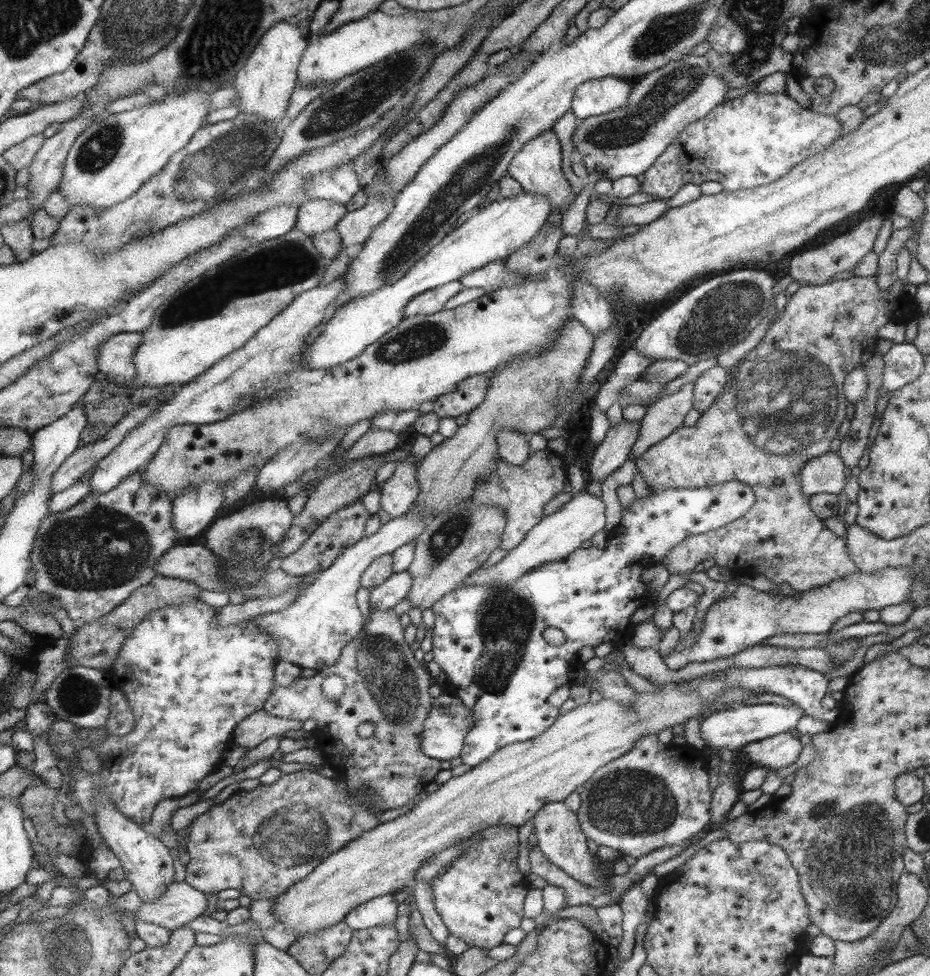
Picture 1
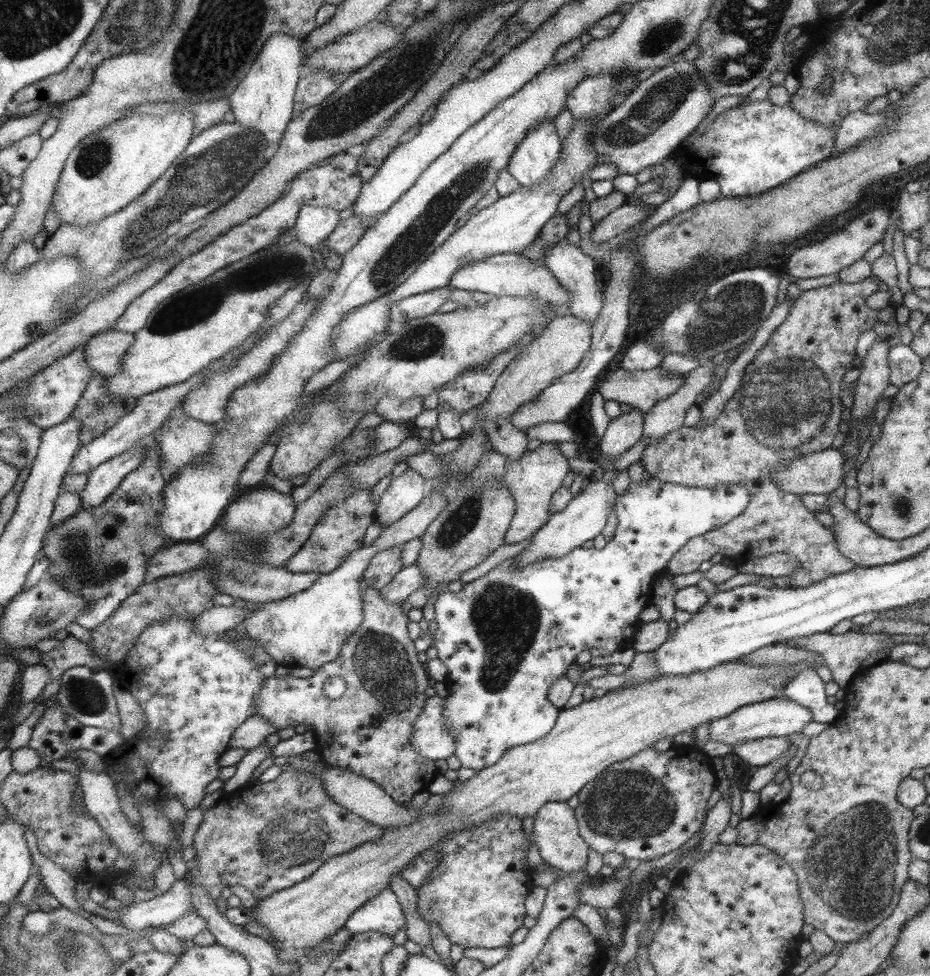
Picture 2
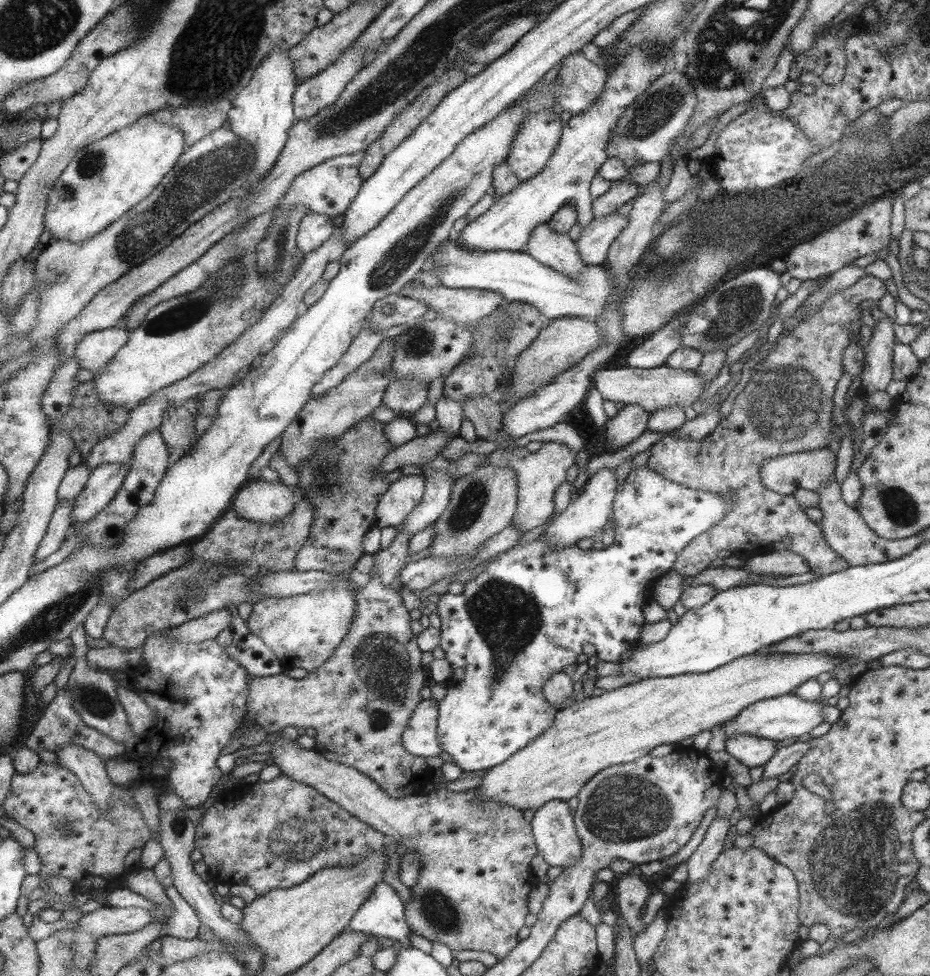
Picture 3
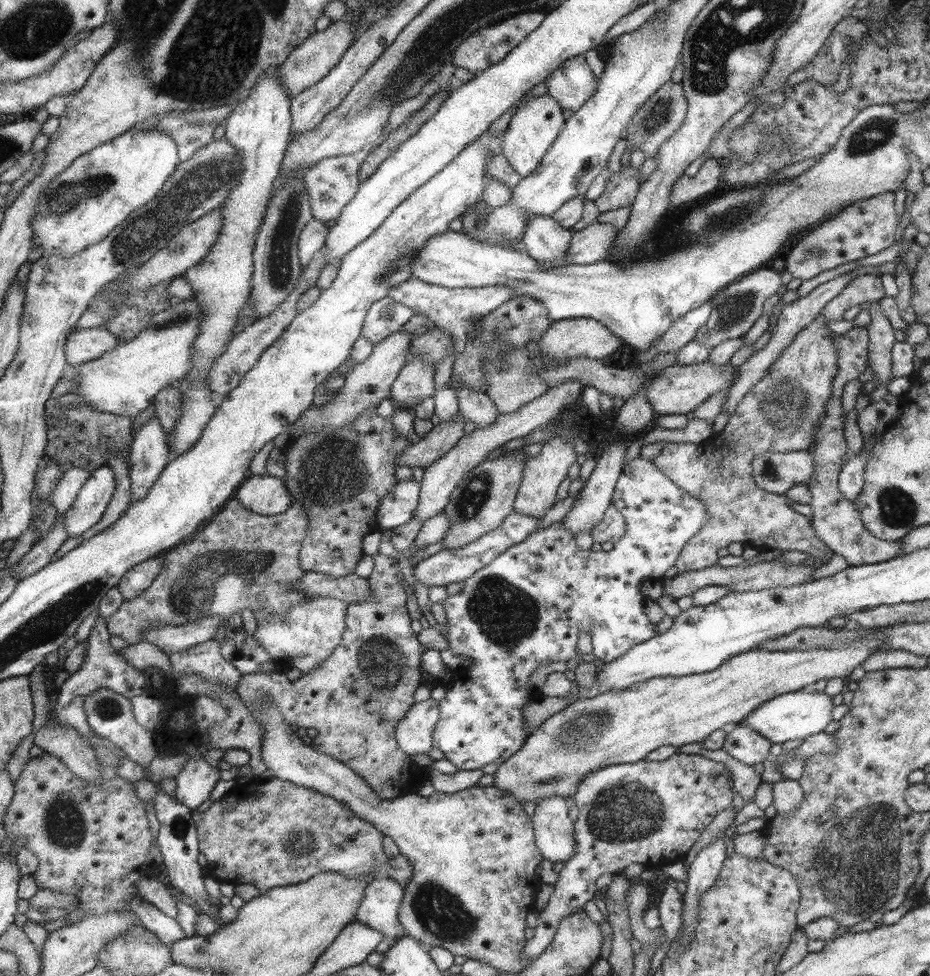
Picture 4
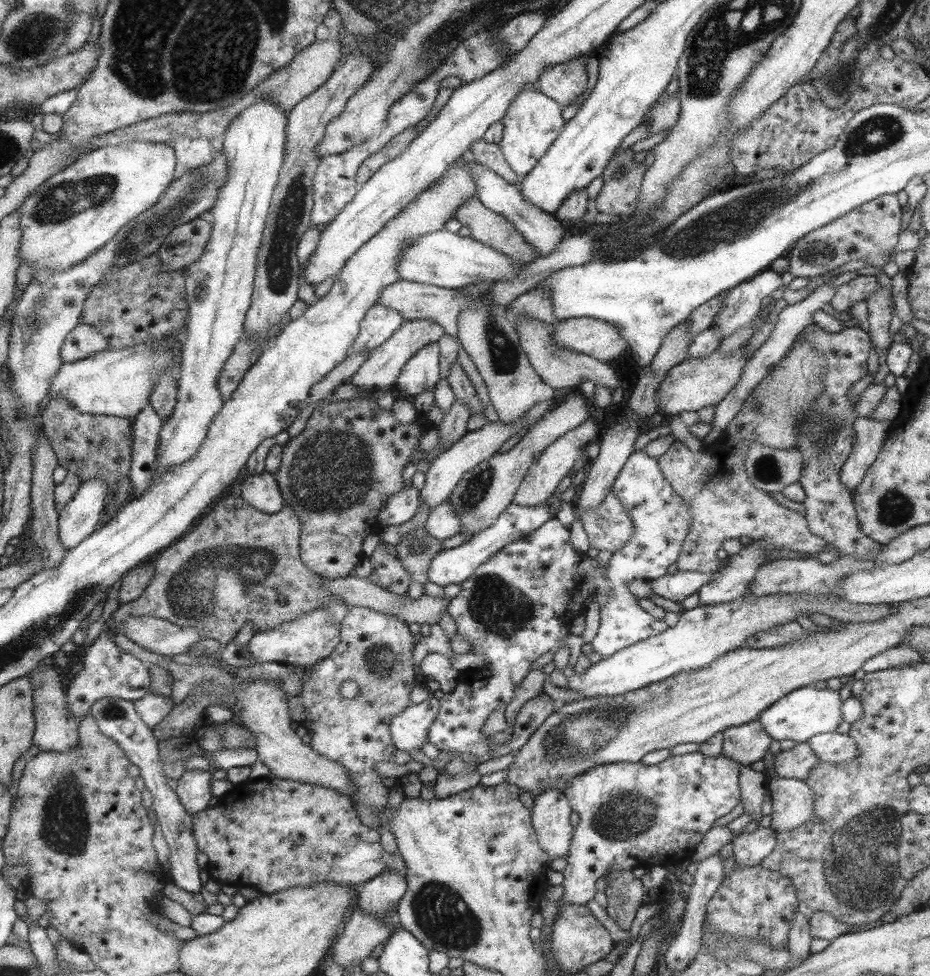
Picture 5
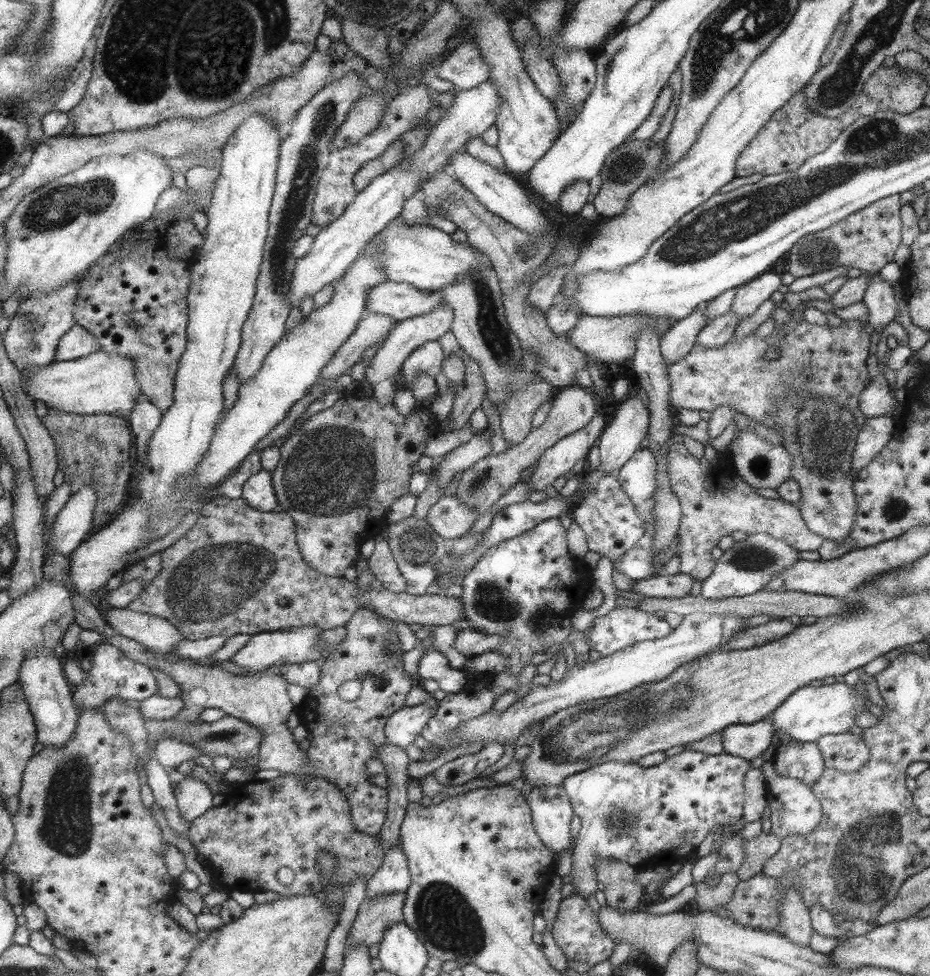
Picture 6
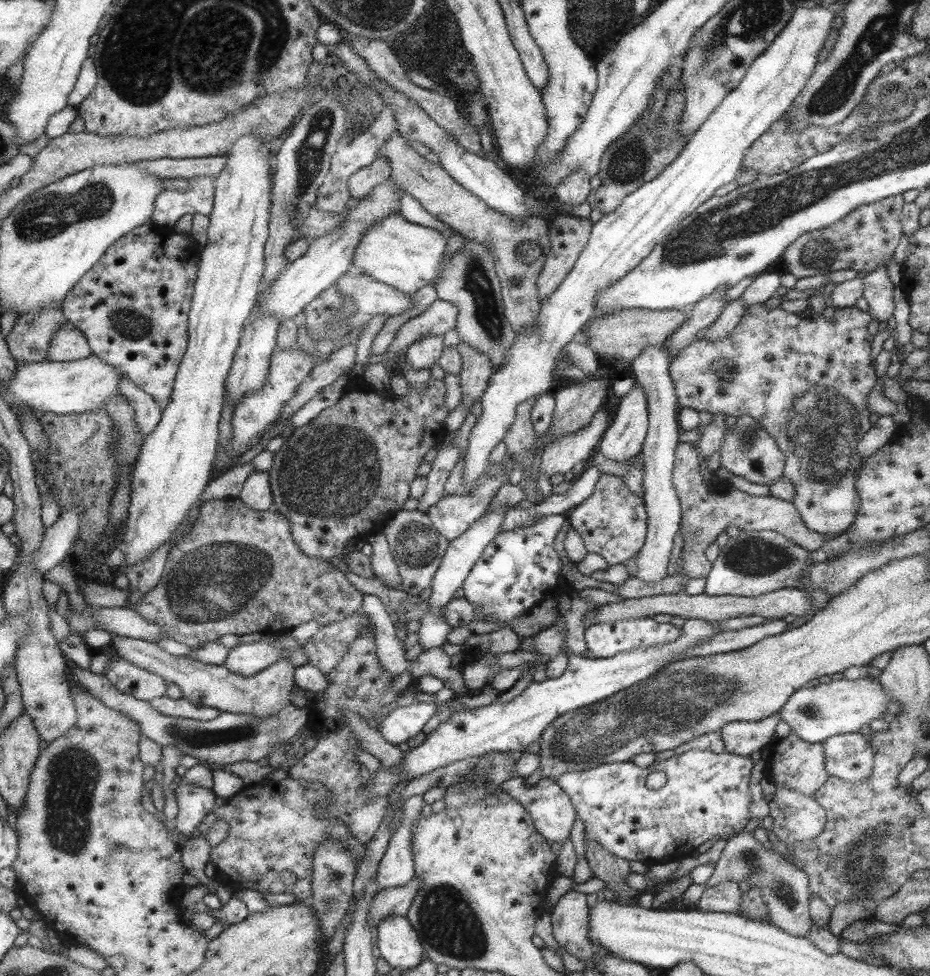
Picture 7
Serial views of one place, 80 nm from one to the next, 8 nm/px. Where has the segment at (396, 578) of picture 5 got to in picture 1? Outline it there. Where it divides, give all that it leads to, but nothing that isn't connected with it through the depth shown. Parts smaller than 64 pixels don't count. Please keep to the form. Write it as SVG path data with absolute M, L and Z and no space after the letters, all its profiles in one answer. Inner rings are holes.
M371 610L369 616L367 616L366 623L364 627L360 630L359 633L356 634L355 637L352 638L351 641L348 642L347 645L343 646L340 650L340 656L338 660L333 665L324 666L318 670L311 677L301 677L299 681L295 682L295 684L281 686L280 684L275 684L272 686L271 693L267 700L265 700L262 710L264 710L267 714L271 716L277 716L279 718L286 718L287 720L299 720L299 722L303 722L304 720L313 720L315 723L315 728L313 730L316 748L322 754L323 763L328 765L331 770L337 776L341 776L344 782L346 780L347 790L349 792L356 791L361 787L365 787L368 791L375 793L378 796L380 802L378 802L378 806L376 806L376 810L374 812L383 812L383 810L391 810L392 808L399 808L399 806L403 806L415 794L419 794L424 792L424 788L433 781L433 777L437 772L439 772L439 761L436 759L428 758L424 752L421 752L421 732L423 732L423 724L432 708L432 700L427 696L427 688L431 686L431 678L429 678L429 674L421 668L421 664L417 662L417 660L413 660L413 652L411 652L411 648L407 646L407 642L405 642L405 638L403 638L403 628L401 628L401 624L399 624L399 617L393 610ZM331 674L336 674L340 676L344 682L344 691L341 693L341 696L336 700L326 699L323 695L321 695L320 684L323 678L327 678L327 676ZM363 722L373 722L373 732L369 737L361 738L357 735L357 726L359 724L363 724Z

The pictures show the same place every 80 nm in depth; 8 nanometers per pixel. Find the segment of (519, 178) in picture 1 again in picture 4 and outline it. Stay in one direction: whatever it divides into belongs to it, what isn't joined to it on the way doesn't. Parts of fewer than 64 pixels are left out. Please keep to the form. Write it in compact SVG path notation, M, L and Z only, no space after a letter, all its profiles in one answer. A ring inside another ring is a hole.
M526 94L516 103L516 112L510 116L511 120L503 133L500 153L519 176L524 177L535 172L544 154L564 129L564 118L557 103L556 99L546 95L526 97Z

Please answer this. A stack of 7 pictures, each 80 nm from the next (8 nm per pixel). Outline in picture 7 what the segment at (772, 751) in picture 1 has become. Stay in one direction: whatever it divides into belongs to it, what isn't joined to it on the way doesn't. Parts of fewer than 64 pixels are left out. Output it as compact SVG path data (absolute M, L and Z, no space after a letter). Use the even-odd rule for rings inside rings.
M779 713L755 722L728 722L720 729L720 737L724 742L724 751L741 757L749 757L753 752L769 746L769 738L773 736L773 728L777 726Z

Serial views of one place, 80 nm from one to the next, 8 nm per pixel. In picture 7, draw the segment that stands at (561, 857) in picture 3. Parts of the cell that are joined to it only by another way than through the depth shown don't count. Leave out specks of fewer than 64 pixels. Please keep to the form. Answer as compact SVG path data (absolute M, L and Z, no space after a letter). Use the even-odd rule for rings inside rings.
M510 777L508 781L502 782L500 788L503 792L511 794L529 814L532 814L532 822L536 825L536 830L549 842L562 844L569 836L569 830L575 822L575 811L572 801L564 793L562 787L553 779L541 777L538 782L527 788L525 778Z

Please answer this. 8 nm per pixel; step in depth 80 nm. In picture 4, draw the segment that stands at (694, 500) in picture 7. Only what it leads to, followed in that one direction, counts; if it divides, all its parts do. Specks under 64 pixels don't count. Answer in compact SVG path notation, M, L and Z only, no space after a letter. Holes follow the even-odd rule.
M865 274L853 278L837 296L834 296L823 307L811 324L797 333L793 342L781 352L780 357L769 365L766 375L752 386L752 389L741 400L741 404L735 407L721 432L699 444L665 442L660 453L651 460L677 487L685 490L685 493L693 496L693 499L701 501L707 511L705 524L688 540L676 559L674 567L678 573L698 571L717 565L717 550L727 548L734 542L745 546L748 554L769 550L795 550L804 554L806 559L812 561L816 566L826 563L833 556L833 552L820 539L817 539L811 520L794 512L789 507L785 496L773 495L757 488L751 474L751 460L753 455L760 455L767 451L786 453L806 450L809 445L812 445L814 439L812 432L820 418L824 417L824 406L832 393L832 380L837 372L836 350L832 345L832 338L835 335L827 330L825 321L842 320L843 312L851 306L857 306L863 302L877 302L883 297L883 287L879 276Z

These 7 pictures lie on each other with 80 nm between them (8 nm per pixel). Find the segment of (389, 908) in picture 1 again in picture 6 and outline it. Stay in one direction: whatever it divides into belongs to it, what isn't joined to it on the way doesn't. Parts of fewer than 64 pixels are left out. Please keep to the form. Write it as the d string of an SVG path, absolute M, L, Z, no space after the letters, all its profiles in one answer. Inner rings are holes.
M399 840L385 850L383 861L366 883L366 898L379 898L384 894L404 893L411 884L408 858Z

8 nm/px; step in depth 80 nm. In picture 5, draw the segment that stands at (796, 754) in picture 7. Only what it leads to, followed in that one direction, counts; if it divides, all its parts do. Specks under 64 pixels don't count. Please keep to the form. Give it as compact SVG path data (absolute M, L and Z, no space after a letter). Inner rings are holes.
M796 743L789 750L779 750L774 755L774 774L781 778L796 778L804 781L819 759L807 743Z

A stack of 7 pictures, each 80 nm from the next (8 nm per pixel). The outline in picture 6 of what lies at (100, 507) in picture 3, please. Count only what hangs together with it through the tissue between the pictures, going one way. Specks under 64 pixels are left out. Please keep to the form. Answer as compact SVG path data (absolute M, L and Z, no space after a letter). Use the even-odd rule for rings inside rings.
M87 486L72 496L63 511L52 524L53 538L49 540L49 551L67 558L77 551L91 535L97 508L97 491Z

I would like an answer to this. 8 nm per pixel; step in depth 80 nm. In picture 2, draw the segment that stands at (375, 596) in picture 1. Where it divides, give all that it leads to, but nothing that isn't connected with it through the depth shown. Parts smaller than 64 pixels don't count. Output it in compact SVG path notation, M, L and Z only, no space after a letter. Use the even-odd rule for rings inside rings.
M413 563L409 566L402 566L401 570L389 581L389 584L380 588L379 592L384 599L387 599L387 602L400 604L422 584L424 584L424 576L421 569Z

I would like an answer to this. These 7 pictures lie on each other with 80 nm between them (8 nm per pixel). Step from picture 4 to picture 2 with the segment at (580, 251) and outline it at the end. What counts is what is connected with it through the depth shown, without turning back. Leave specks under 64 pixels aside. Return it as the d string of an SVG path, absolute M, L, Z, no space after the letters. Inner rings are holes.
M637 204L621 205L613 210L612 213L609 213L607 217L592 223L589 233L590 242L600 244L600 242L611 240L613 236L617 236L617 234L625 232L631 226L643 222L654 208L654 205L647 205L646 208L642 208Z

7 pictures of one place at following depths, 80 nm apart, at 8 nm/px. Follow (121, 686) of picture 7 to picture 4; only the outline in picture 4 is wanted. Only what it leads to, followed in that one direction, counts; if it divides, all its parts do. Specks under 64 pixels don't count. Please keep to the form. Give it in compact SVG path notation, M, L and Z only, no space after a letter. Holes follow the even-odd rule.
M98 614L93 625L92 633L88 640L86 659L83 660L81 667L67 679L59 689L55 716L58 721L64 725L71 725L78 728L81 736L91 745L94 738L94 728L88 726L88 716L86 711L86 700L90 694L108 688L115 694L120 694L125 698L133 698L148 693L148 678L143 670L138 669L133 663L124 657L120 650L111 646L111 632L108 627L108 620L103 619Z

